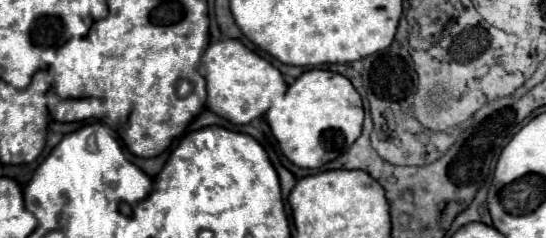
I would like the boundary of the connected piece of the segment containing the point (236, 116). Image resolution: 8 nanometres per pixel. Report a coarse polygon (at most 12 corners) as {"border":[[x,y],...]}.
{"border":[[239,39],[201,61],[206,107],[235,125],[287,91],[281,71]]}

